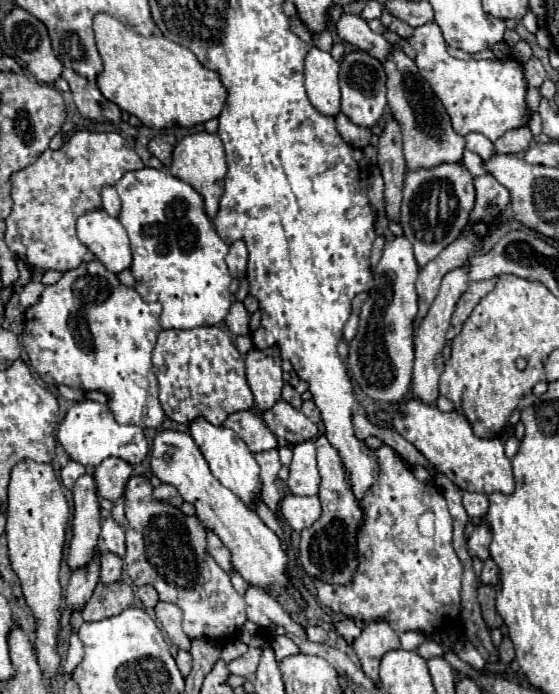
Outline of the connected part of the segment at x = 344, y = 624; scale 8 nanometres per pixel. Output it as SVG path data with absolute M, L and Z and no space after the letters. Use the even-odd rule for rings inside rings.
M341 619L341 621L335 623L335 627L337 627L337 633L339 633L347 643L351 643L351 641L361 633L361 629L355 625L353 619Z

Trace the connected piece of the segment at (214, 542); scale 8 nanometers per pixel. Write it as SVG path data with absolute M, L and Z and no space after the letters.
M207 529L207 551L211 553L211 557L213 557L213 559L215 559L215 561L225 569L225 571L233 569L229 549L219 541L219 537L217 537L211 529Z

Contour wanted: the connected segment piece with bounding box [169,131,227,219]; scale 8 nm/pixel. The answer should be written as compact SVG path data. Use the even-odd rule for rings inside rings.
M207 131L187 135L183 141L177 143L173 151L173 163L171 163L171 173L189 183L205 201L205 213L213 219L215 213L219 211L219 199L223 195L223 177L227 173L227 163L225 163L225 149L223 143L217 135L211 135Z

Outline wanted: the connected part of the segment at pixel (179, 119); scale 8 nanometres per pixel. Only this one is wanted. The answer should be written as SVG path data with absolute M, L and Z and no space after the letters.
M99 13L93 21L97 49L103 59L103 73L97 77L101 93L123 111L135 115L151 129L183 127L191 129L217 117L225 105L227 89L219 73L207 69L183 45L163 35L143 37L113 15Z

